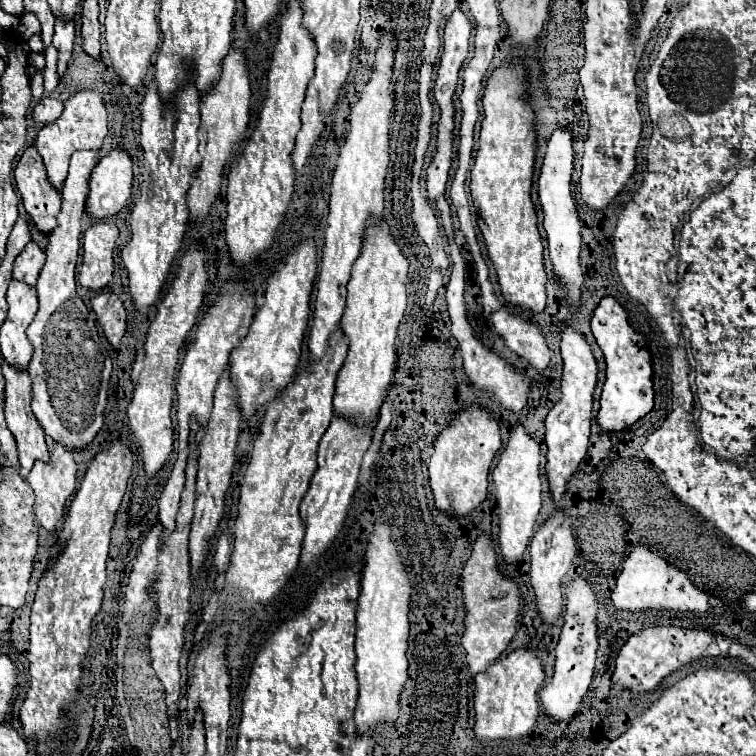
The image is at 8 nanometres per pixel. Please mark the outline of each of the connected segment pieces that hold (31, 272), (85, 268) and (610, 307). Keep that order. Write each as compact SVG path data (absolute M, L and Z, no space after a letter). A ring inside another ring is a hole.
M31 241L29 245L25 245L25 249L15 259L13 279L15 281L23 281L23 283L33 287L43 263L45 263L45 253L37 247L37 243Z
M95 223L83 235L83 263L77 281L93 291L103 289L113 279L113 249L119 237L115 223Z
M603 297L591 319L593 335L607 361L607 379L601 393L599 425L605 431L621 431L647 415L653 407L653 363L647 341L629 325L627 311L613 299Z

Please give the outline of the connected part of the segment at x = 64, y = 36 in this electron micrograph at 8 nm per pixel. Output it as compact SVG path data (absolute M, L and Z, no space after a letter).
M55 21L55 35L53 35L53 47L59 51L59 59L57 59L57 75L63 77L67 63L71 59L71 51L73 51L73 39L75 39L75 31L73 31L73 21Z

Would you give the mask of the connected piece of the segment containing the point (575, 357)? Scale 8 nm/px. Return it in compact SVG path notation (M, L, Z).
M563 325L561 335L561 357L563 357L563 379L561 379L561 399L555 403L555 407L549 411L545 419L545 443L549 447L547 451L547 477L551 485L551 495L555 501L563 499L565 485L575 473L577 465L583 461L587 453L587 441L589 441L589 427L591 427L591 411L593 411L593 393L597 385L597 359L591 351L591 345L587 343L585 335L577 333L573 327Z

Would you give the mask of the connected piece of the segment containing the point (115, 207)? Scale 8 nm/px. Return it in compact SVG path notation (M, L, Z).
M113 149L99 161L99 165L91 173L85 211L93 219L105 219L119 213L131 195L131 185L131 157L121 149Z

